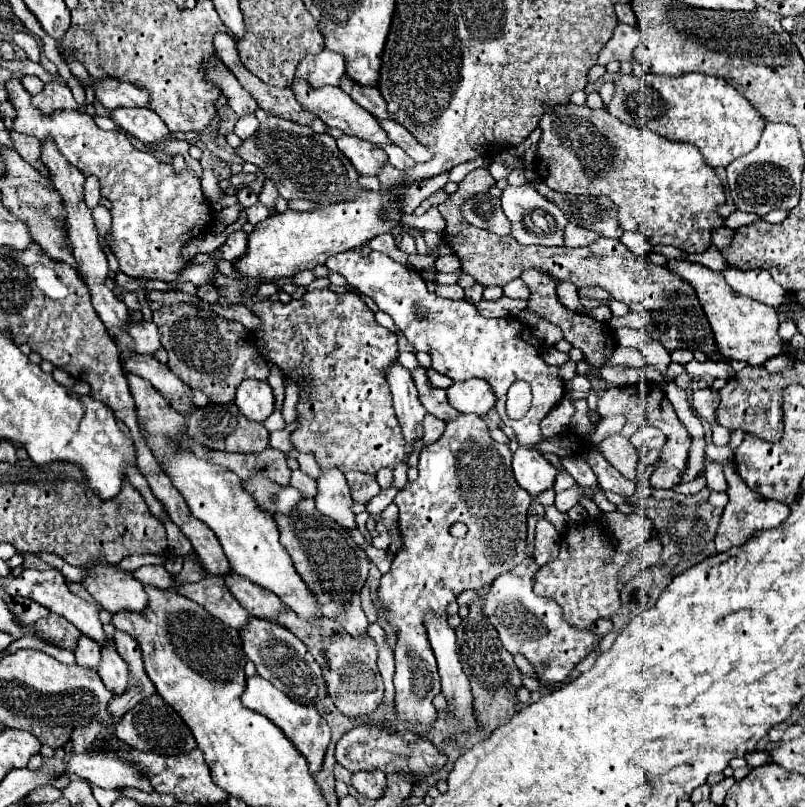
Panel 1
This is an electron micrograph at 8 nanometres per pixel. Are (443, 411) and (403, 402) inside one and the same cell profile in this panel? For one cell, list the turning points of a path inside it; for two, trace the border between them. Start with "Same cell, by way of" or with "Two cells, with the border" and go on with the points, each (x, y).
Two cells, with the border (398, 358), (401, 366), (406, 367), (412, 373), (420, 403), (425, 407), (427, 414)

